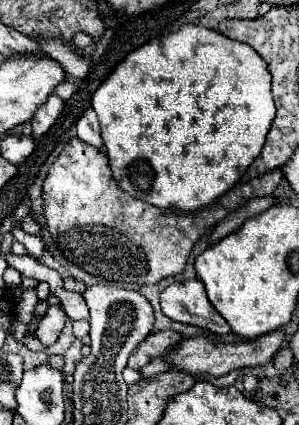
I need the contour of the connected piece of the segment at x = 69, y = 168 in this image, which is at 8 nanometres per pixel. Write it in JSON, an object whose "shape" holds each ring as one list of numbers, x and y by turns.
{"shape":[[71,138,63,148,63,152,59,154,59,158,51,164,47,180,43,184,43,200,45,200,47,228,55,244,59,246,59,252,55,252,55,260,59,260,75,280,81,280,87,286,105,284,141,292,143,284,157,284,167,276,175,276,185,270,187,258,197,240,217,224,215,206,207,206,197,212,183,212,181,216,177,212,171,210,165,212,127,196,115,184,105,152,83,142,81,138]]}

